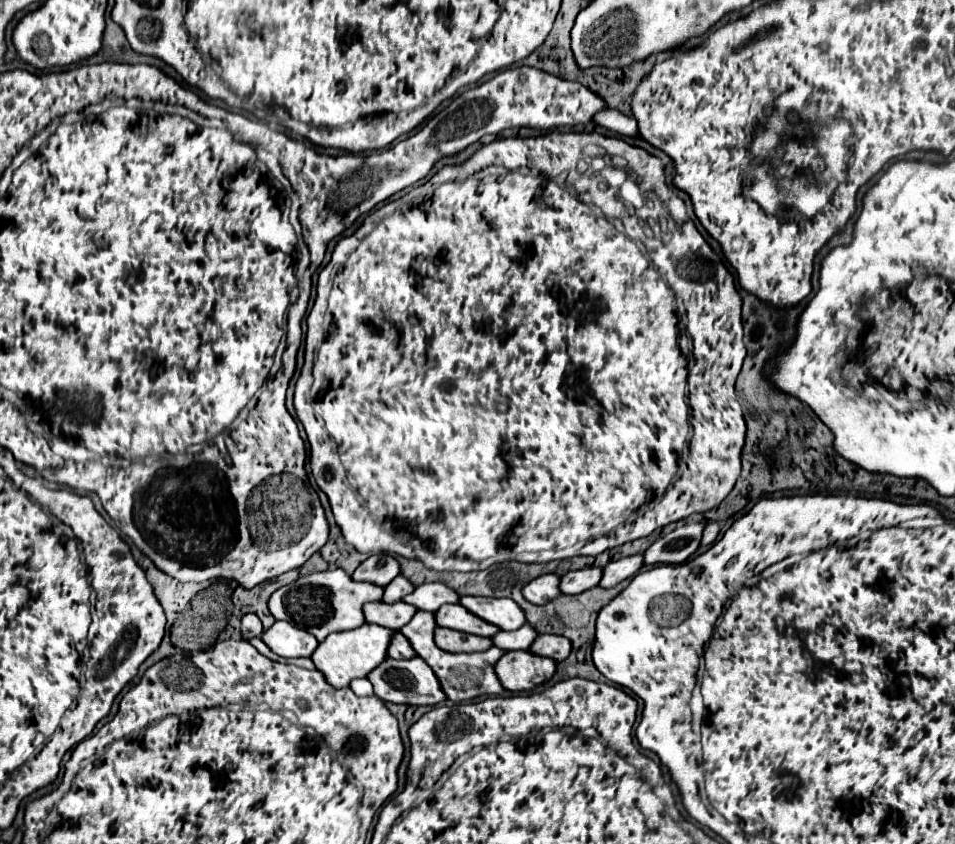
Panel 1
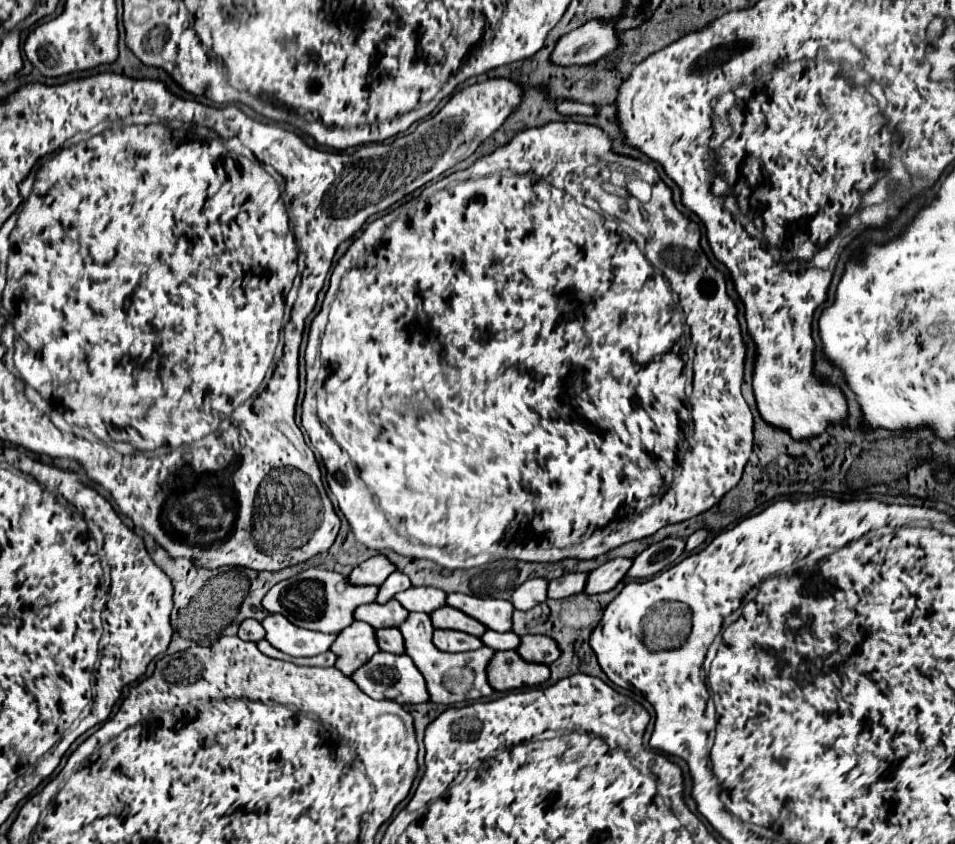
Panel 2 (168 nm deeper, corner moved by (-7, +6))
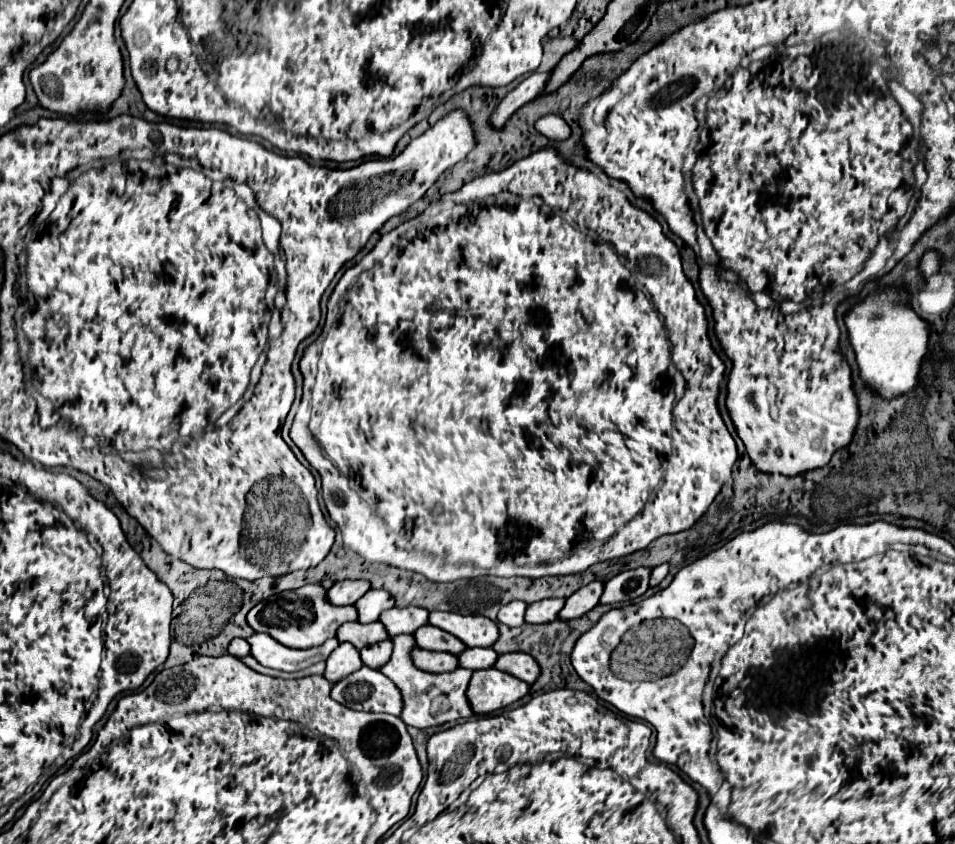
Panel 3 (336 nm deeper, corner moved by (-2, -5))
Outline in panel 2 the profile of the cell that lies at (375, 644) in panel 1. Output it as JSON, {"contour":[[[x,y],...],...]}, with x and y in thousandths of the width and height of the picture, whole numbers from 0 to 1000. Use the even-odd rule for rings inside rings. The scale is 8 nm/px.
{"contour":[[[371,736],[352,755],[346,771],[352,776],[350,790],[366,802],[375,790],[385,786],[392,774],[398,771],[394,764],[394,745],[381,736]]]}

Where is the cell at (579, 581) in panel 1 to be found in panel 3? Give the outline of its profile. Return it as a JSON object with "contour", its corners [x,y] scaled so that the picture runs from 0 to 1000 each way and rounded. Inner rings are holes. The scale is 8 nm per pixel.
{"contour":[[[577,709],[577,711],[566,711],[560,716],[554,716],[552,725],[550,725],[550,737],[552,739],[579,737],[585,727],[585,720],[590,720],[590,716],[592,716],[590,709]]]}

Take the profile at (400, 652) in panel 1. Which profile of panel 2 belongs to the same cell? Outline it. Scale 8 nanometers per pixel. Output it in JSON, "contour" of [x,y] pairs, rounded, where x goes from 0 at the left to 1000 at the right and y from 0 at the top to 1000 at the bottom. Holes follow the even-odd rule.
{"contour":[[[415,743],[396,745],[394,748],[394,755],[396,755],[396,764],[398,764],[400,771],[415,774],[415,776],[421,776],[423,774],[423,755],[421,755],[419,745],[415,745]]]}

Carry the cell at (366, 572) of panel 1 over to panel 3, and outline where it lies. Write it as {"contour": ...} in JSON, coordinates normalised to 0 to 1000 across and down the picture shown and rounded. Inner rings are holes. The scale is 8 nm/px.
{"contour":[[[357,687],[351,690],[345,699],[342,699],[342,709],[347,716],[351,718],[368,718],[372,716],[384,699],[388,697],[388,692],[384,687]]]}

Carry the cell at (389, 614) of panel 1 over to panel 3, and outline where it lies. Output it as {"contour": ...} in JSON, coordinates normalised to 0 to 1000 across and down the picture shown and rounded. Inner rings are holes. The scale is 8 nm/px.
{"contour":[[[363,737],[353,749],[355,761],[365,761],[374,770],[378,770],[380,765],[388,765],[388,763],[393,763],[397,758],[403,758],[403,756],[405,756],[405,749],[403,749],[399,737],[388,737],[388,739]]]}

